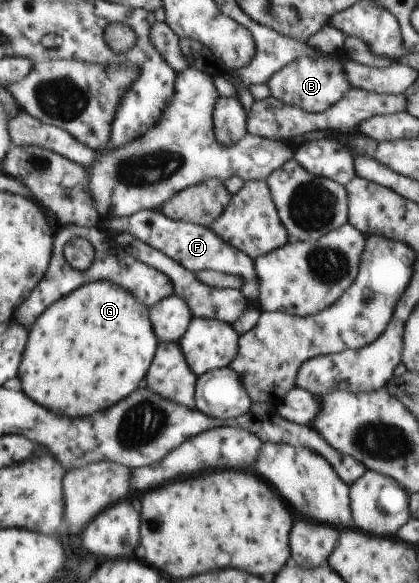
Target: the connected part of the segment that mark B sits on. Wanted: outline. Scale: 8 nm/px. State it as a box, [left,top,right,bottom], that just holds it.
[267,52,352,113]

